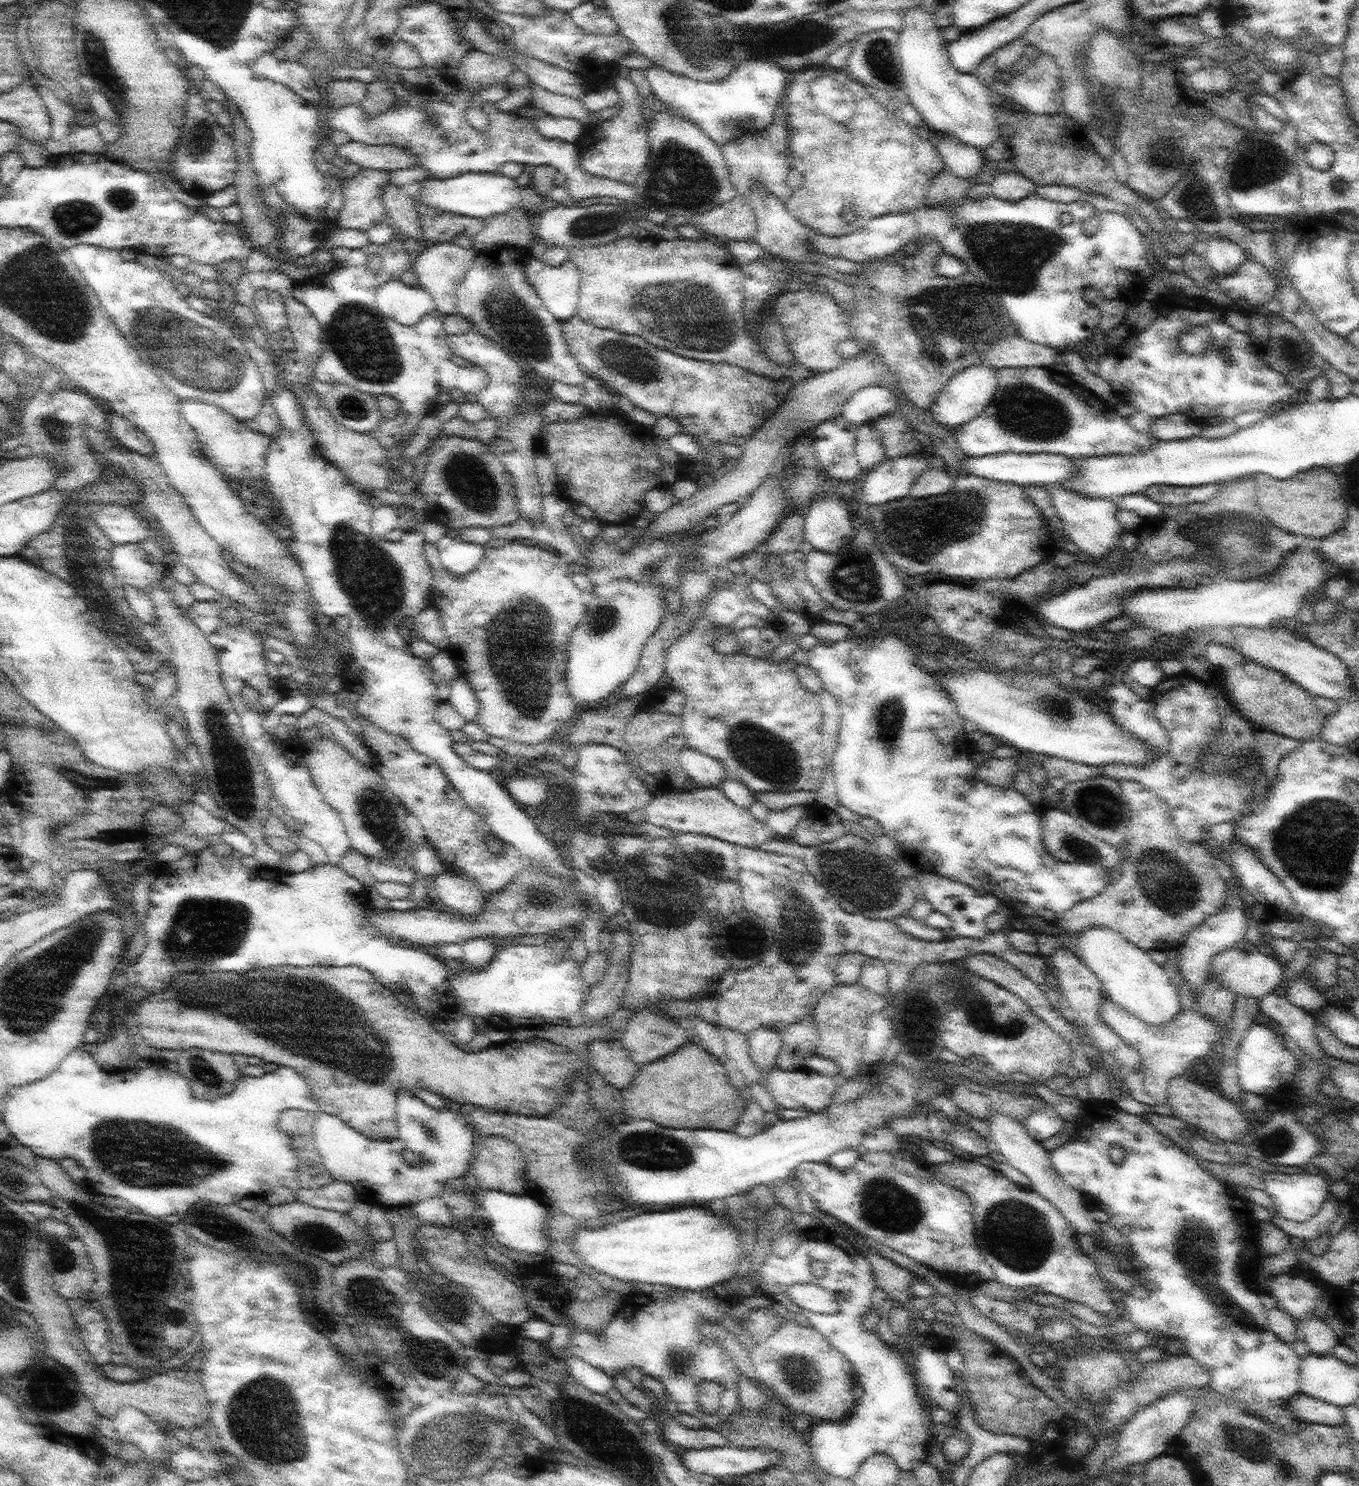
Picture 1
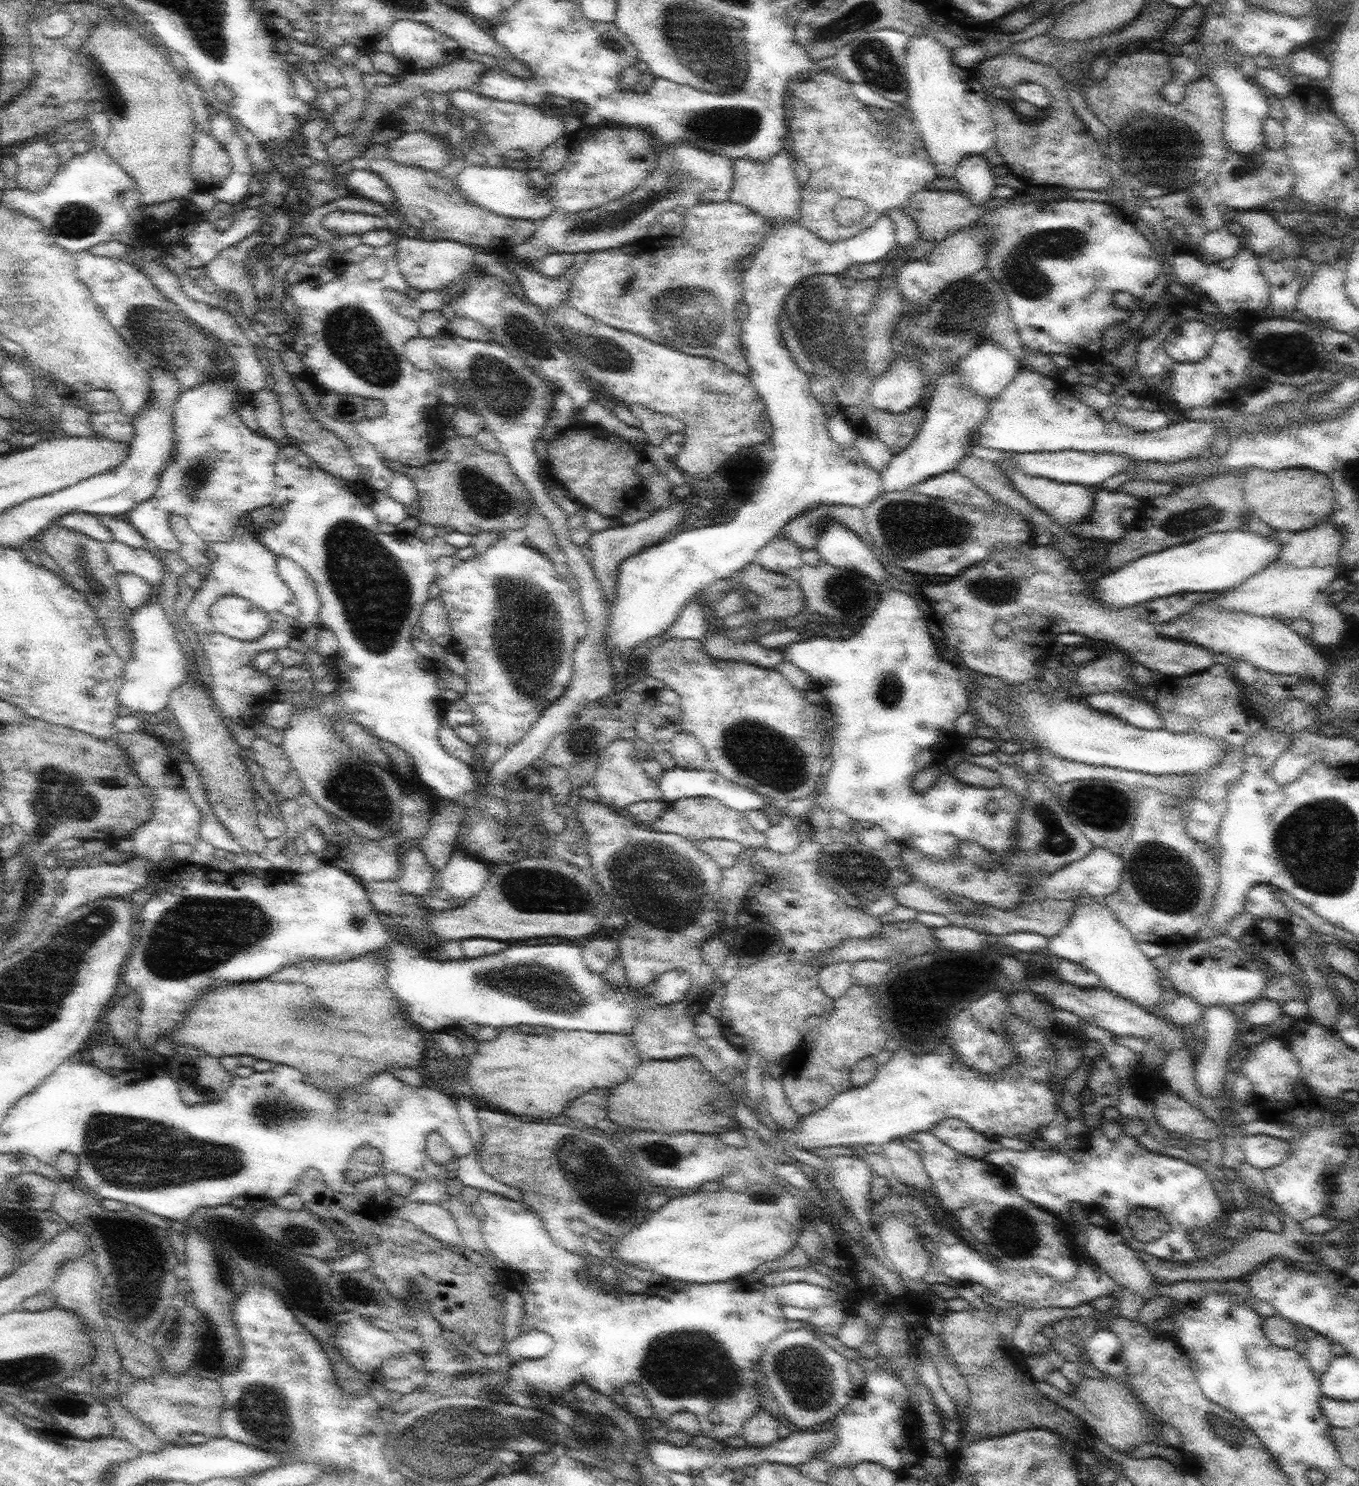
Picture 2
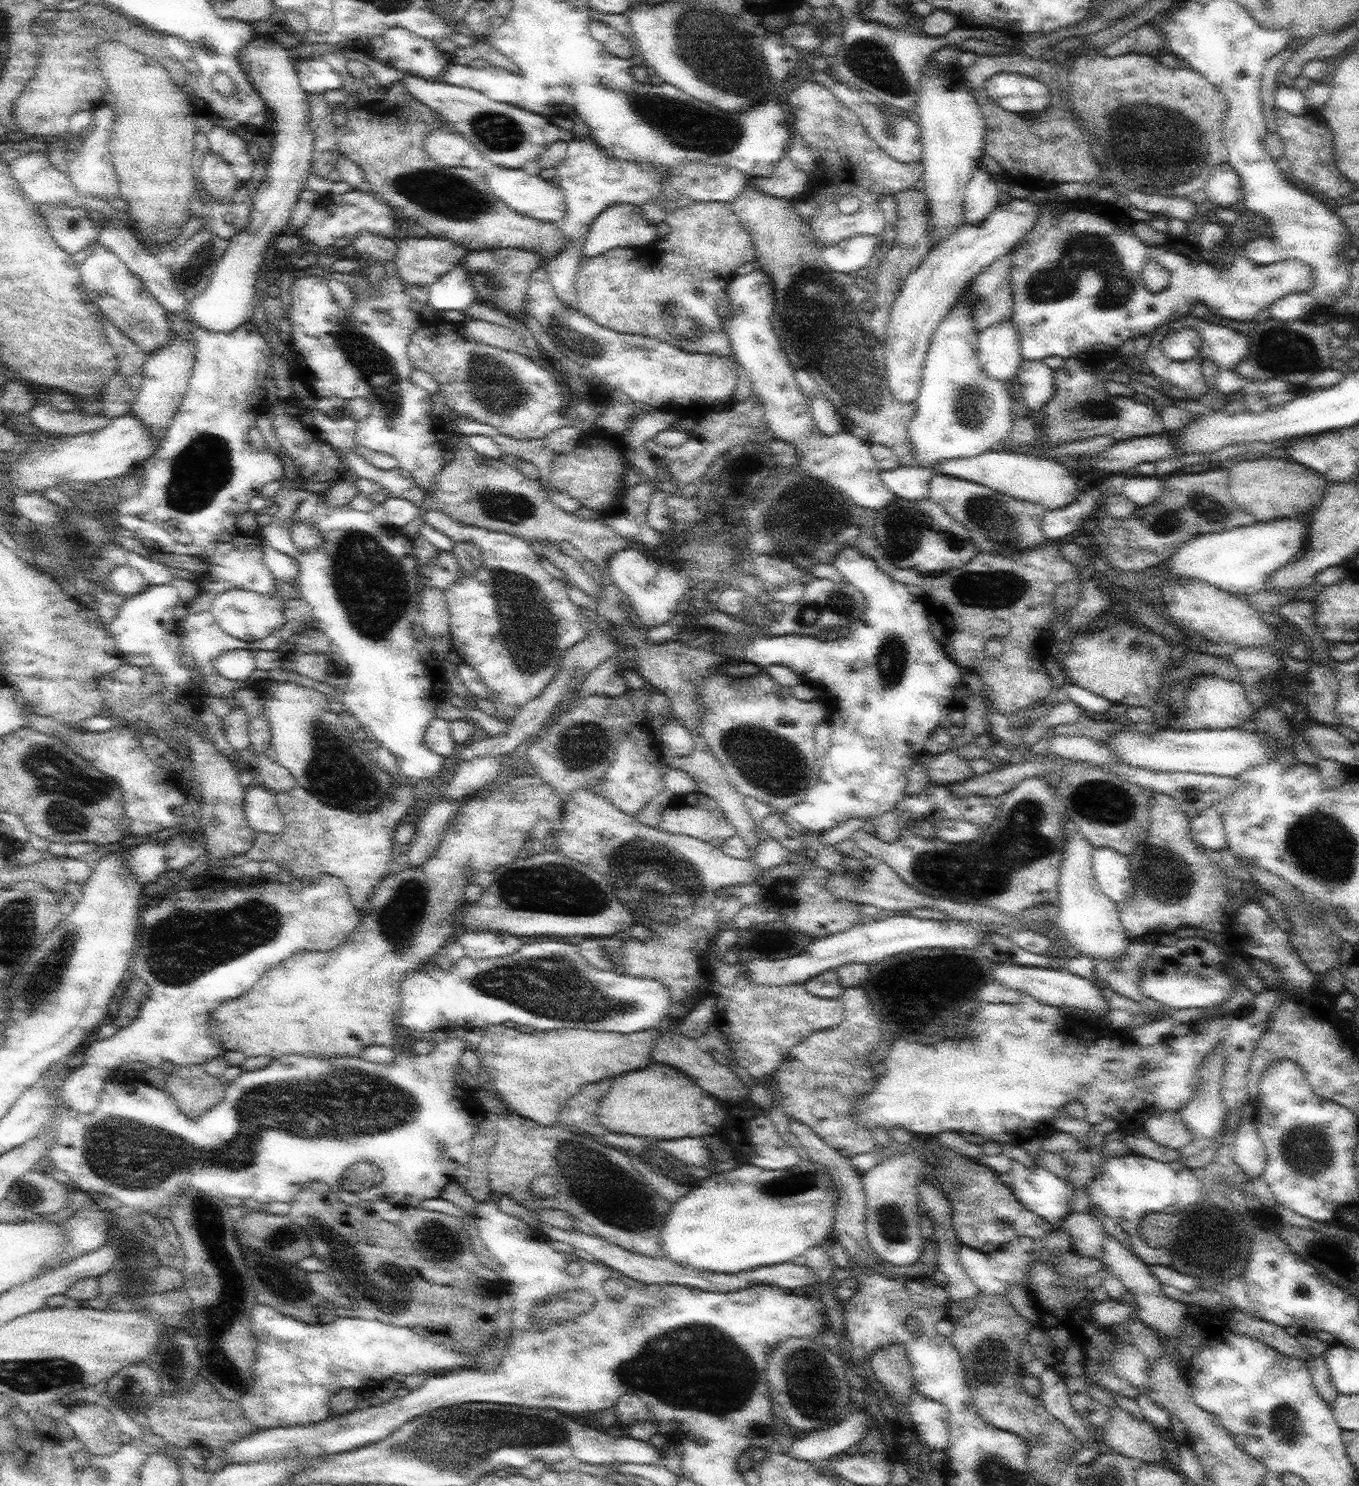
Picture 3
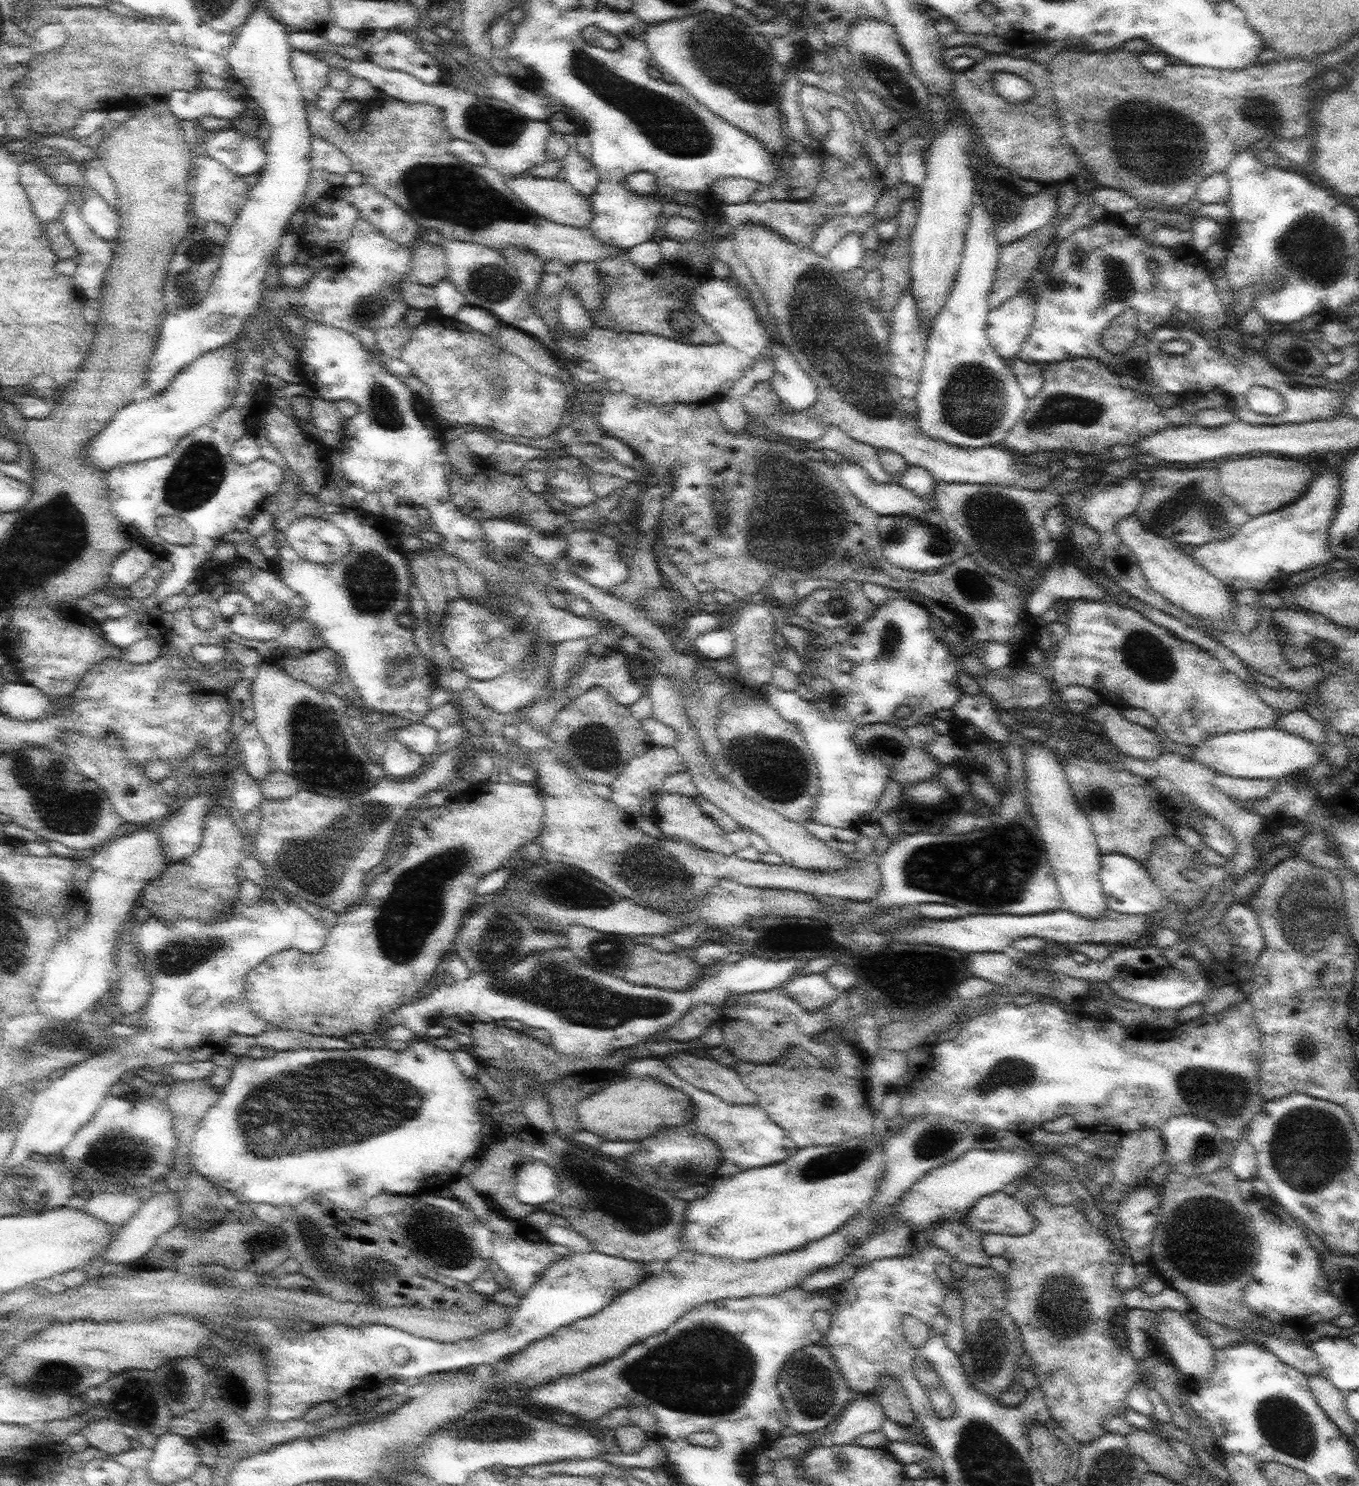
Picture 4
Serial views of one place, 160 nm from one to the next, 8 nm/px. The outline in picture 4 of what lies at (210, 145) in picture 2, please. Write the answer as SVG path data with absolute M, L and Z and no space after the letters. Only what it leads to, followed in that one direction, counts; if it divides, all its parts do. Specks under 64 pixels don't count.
M206 154L196 158L196 192L194 192L194 214L200 222L221 223L229 229L248 198L249 187L243 176L224 167L218 160Z

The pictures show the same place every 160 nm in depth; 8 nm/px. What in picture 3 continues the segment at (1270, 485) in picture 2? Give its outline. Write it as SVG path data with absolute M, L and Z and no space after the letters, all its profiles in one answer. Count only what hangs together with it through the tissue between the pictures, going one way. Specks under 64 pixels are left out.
M1262 458L1245 460L1229 470L1228 491L1238 507L1252 512L1258 522L1270 522L1278 518L1308 518L1324 500L1329 482L1318 471L1294 460Z

